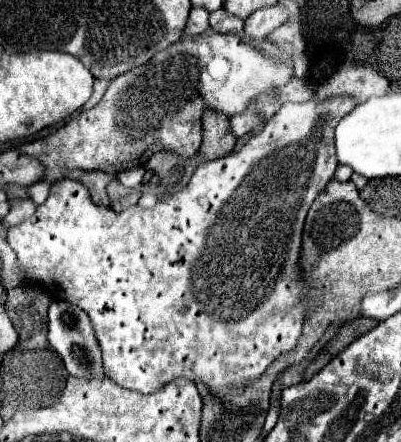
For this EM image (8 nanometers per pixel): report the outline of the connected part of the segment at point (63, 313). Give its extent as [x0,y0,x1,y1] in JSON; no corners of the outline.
[48,301,104,379]

